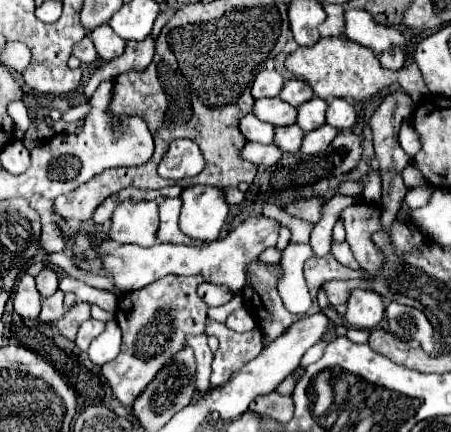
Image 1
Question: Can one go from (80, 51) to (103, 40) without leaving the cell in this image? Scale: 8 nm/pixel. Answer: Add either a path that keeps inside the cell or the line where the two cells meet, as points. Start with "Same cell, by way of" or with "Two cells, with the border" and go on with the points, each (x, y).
Two cells, with the border (89, 36), (91, 37), (91, 40), (94, 42), (94, 47), (98, 52), (99, 58)

